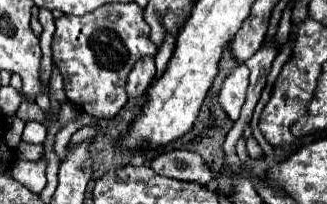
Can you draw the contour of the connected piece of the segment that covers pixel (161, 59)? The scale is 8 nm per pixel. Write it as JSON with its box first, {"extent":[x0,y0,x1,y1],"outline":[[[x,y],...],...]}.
{"extent":[155,33,175,77],"outline":[[[168,33],[165,35],[165,40],[163,45],[159,48],[158,53],[155,56],[155,65],[156,65],[156,77],[163,74],[170,58],[173,55],[175,47],[175,36],[172,36]]]}

